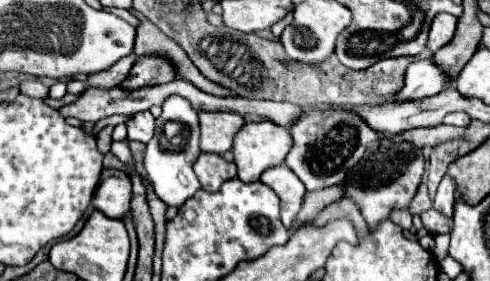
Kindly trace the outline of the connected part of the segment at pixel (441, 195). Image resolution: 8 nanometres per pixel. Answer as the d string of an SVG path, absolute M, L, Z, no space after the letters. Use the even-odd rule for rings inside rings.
M445 174L439 188L437 188L437 194L435 194L435 202L433 202L433 208L451 216L453 214L453 202L455 202L455 180Z

